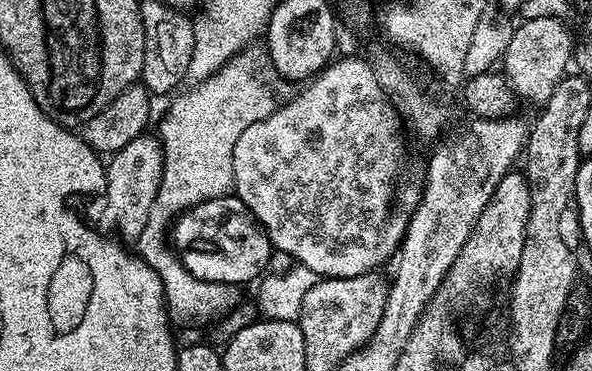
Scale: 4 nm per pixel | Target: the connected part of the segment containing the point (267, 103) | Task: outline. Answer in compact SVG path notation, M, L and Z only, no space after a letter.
M249 46L237 53L209 78L191 85L190 89L180 94L177 93L158 124L158 137L161 141L164 154L163 176L159 184L158 196L150 208L150 217L143 228L141 235L135 239L134 248L144 262L154 268L162 280L165 306L168 309L169 319L178 322L190 322L192 320L204 320L217 314L227 313L242 301L241 287L232 282L204 281L194 276L181 264L175 251L168 241L168 231L185 210L196 206L208 199L225 197L233 188L233 150L238 139L250 124L257 123L273 113L278 105L269 86L262 78L260 72L267 69L268 62L263 49L257 46Z

